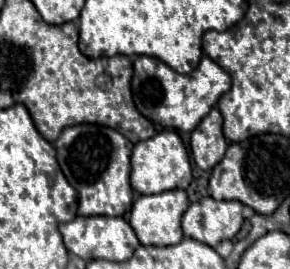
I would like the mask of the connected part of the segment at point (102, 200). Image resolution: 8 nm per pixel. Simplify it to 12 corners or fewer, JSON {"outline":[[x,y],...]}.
{"outline":[[92,123],[66,127],[56,159],[78,215],[132,207],[132,143]]}

